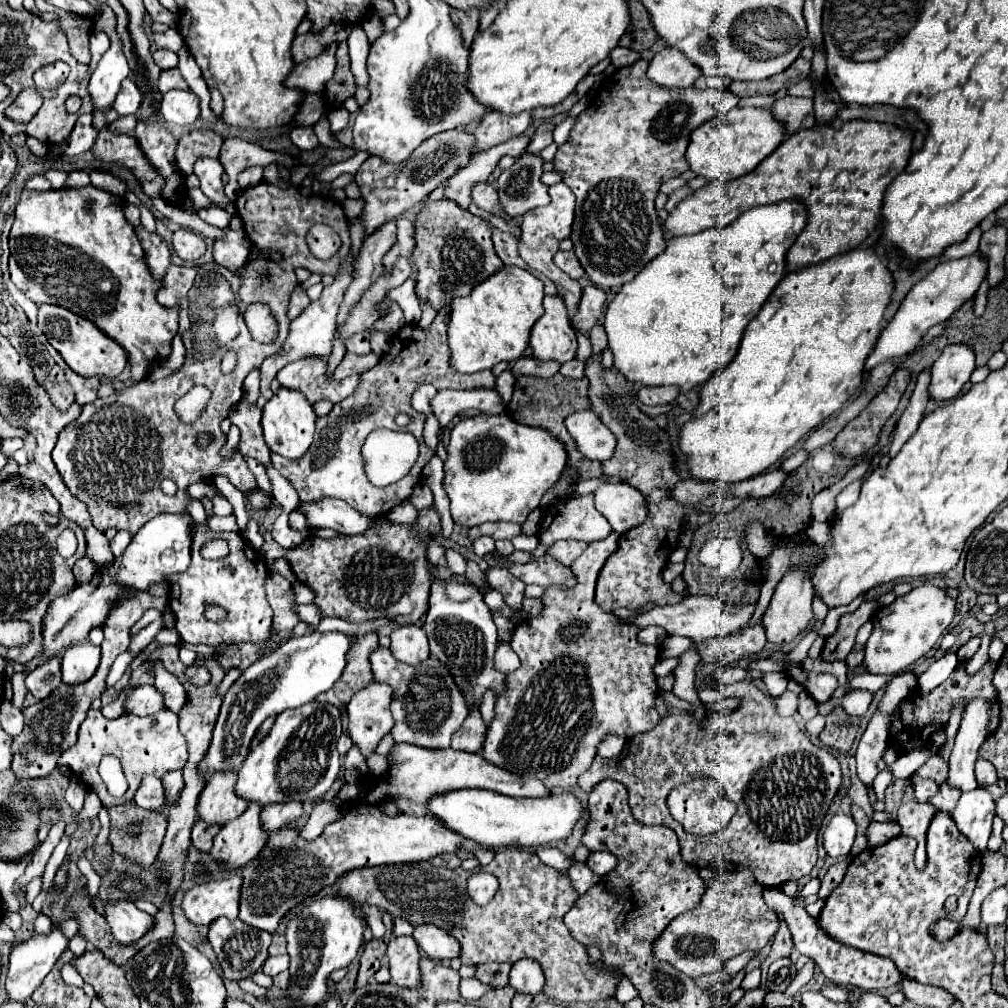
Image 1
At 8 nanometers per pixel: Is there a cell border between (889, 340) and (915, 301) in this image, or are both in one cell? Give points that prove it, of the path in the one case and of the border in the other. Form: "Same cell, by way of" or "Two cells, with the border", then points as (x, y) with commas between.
Same cell, by way of (903, 323)

